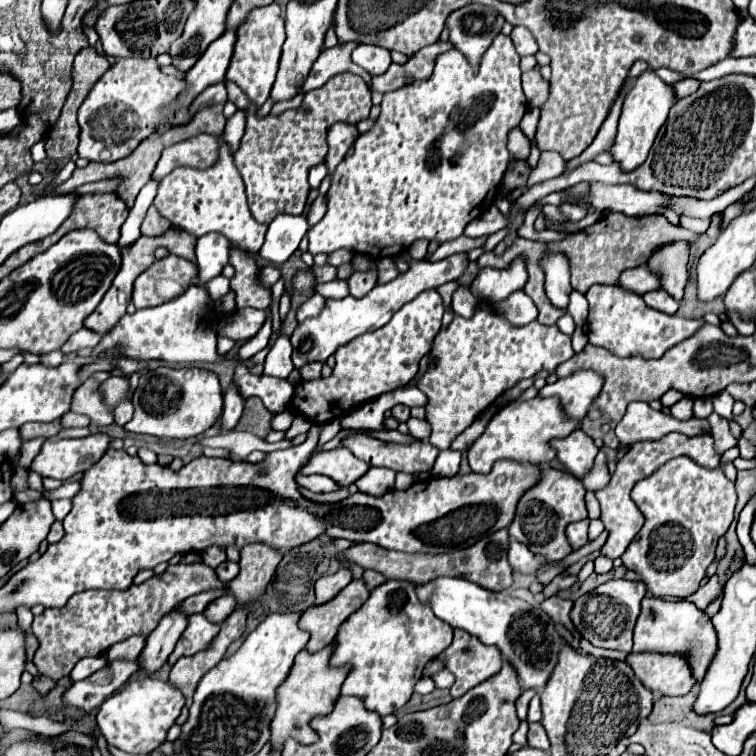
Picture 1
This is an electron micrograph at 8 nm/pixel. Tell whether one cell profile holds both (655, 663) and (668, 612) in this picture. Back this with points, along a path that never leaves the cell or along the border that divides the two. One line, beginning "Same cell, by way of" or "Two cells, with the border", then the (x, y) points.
Two cells, with the border (632, 653), (650, 652), (671, 655), (672, 657), (683, 657), (686, 661), (688, 661), (689, 668), (691, 669), (691, 676), (695, 679), (696, 685)

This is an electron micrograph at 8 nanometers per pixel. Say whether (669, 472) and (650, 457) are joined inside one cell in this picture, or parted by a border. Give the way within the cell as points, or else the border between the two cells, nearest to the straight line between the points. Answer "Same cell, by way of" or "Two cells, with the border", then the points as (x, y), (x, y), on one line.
Two cells, with the border (631, 493), (637, 482), (652, 476), (665, 462), (677, 456), (690, 456), (699, 466), (709, 469)

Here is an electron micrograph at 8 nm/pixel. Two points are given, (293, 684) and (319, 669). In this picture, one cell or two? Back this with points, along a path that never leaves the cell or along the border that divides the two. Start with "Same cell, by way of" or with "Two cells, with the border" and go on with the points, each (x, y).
Same cell, by way of (306, 670)

